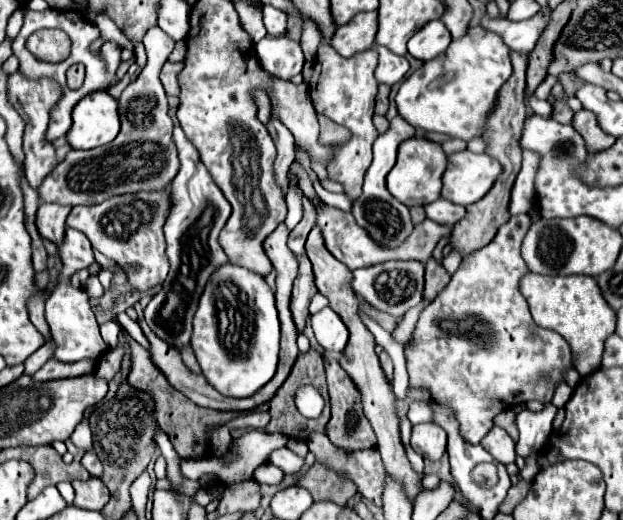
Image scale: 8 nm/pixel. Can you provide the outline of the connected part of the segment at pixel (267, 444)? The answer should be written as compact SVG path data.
M251 430L251 432L245 432L241 438L235 438L235 440L231 442L229 456L223 456L223 458L201 458L201 460L181 460L181 472L183 472L189 480L199 480L203 474L215 474L215 476L219 476L219 480L221 480L223 484L233 486L233 484L237 484L237 482L251 480L253 470L255 470L263 460L267 460L273 450L283 448L285 444L287 444L287 436Z

